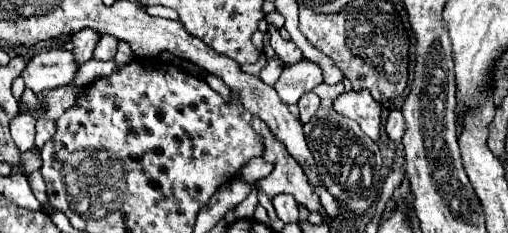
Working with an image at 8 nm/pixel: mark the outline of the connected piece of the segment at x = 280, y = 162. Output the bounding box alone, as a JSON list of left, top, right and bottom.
[251,117,321,211]

